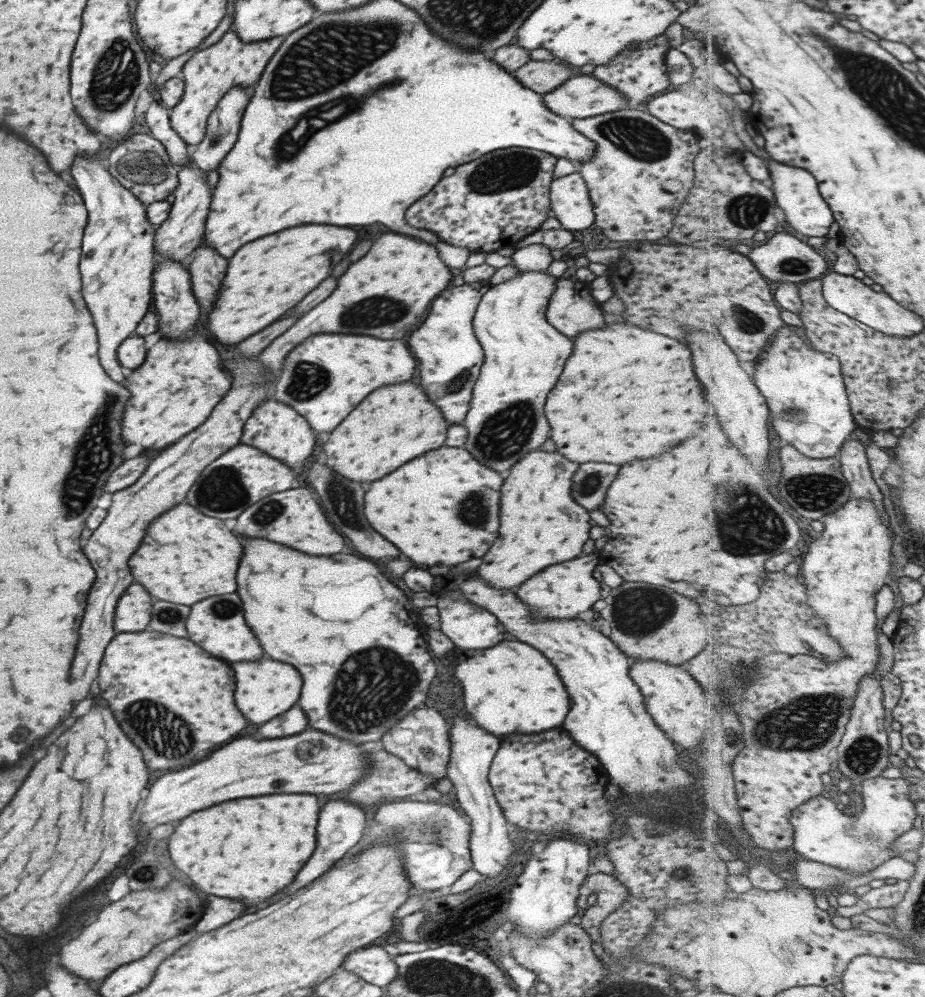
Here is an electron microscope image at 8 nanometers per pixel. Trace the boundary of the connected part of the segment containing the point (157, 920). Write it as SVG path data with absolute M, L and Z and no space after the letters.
M171 880L165 888L129 892L125 898L105 906L97 914L95 922L85 926L73 940L69 940L67 944L63 945L55 957L61 967L65 968L67 972L73 972L73 976L77 976L77 978L83 978L85 981L103 980L118 966L140 959L153 947L157 947L157 944L177 935L179 933L177 930L185 930L187 926L191 926L201 916L201 912L203 912L203 906L199 904L197 892L189 890L189 886L185 882L179 882L179 880Z

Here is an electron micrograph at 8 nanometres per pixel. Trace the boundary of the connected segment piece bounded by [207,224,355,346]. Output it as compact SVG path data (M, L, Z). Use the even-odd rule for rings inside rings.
M305 224L287 228L283 232L263 236L261 240L253 240L243 244L227 262L225 276L221 280L221 288L217 292L217 300L213 302L213 310L207 314L207 332L209 336L223 346L233 346L248 336L263 330L279 316L283 316L289 308L293 308L307 292L311 292L321 280L325 280L331 272L331 266L349 252L355 244L355 232L347 228L327 226L327 224Z

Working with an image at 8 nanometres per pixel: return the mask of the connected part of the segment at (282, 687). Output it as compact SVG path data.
M261 658L257 662L231 664L231 668L235 672L235 706L251 724L263 724L275 718L277 714L289 710L299 698L301 678L289 664Z

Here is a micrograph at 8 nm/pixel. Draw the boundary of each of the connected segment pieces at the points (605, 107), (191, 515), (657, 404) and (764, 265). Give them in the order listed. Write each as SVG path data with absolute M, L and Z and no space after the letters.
M591 74L573 76L541 95L545 108L553 114L579 119L628 108L627 100L615 88Z
M177 504L149 524L137 552L129 558L129 572L157 600L191 606L207 596L235 592L235 570L241 560L239 540L217 518Z
M607 324L599 330L577 334L573 338L573 352L545 400L545 418L555 452L577 464L605 462L621 466L633 460L653 458L699 430L705 412L701 388L691 370L689 350L677 340L629 324Z
M792 231L780 232L773 235L765 246L758 246L748 254L753 264L761 268L761 274L771 281L794 282L802 284L805 281L821 279L827 274L831 262L825 256L819 254L818 250L805 243L805 239Z

